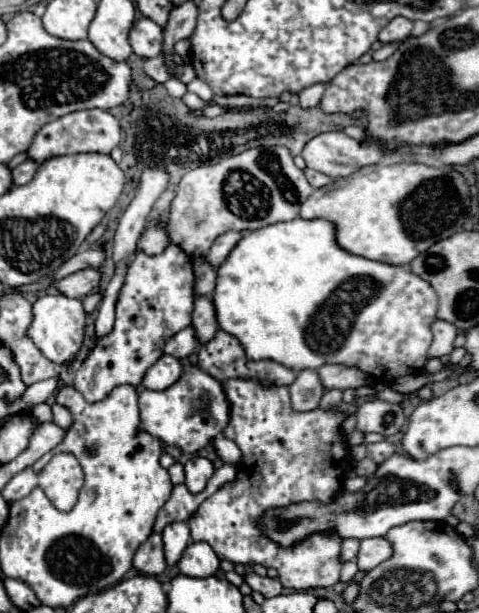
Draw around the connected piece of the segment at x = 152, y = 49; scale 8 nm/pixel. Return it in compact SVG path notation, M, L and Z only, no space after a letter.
M142 18L134 22L134 28L130 32L130 44L132 50L142 58L160 56L162 52L162 28L152 22L150 18Z

